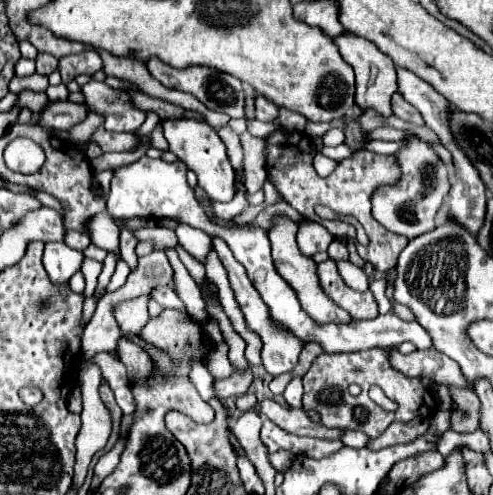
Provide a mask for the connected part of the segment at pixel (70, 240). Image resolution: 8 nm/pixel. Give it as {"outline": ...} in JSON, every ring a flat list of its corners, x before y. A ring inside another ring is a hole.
{"outline":[[68,231,64,237,64,243,72,249,84,251,90,245,90,237,86,237,86,233,76,233,76,231]]}

